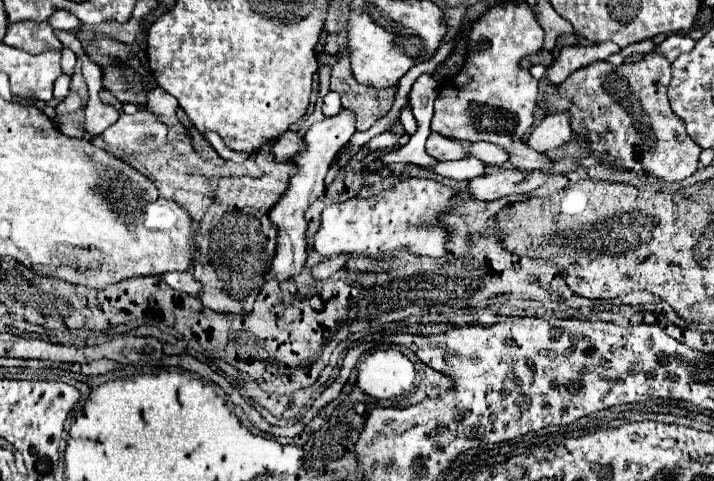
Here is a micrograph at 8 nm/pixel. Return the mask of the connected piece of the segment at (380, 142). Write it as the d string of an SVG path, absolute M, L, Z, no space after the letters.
M385 132L385 134L373 138L371 142L367 142L363 148L367 148L367 150L379 150L379 148L391 148L395 144L397 144L397 140L393 140L393 136L389 132Z

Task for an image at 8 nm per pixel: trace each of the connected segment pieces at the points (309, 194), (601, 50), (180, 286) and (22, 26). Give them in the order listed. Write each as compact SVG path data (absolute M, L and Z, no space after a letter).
M349 108L341 110L337 116L315 122L309 128L309 132L305 134L305 142L309 144L309 148L305 150L305 156L301 156L301 160L297 160L297 166L301 170L291 178L285 196L269 212L271 222L279 228L277 254L275 254L273 266L271 266L277 280L287 280L287 278L291 278L291 276L295 276L303 270L303 264L307 260L307 252L305 252L305 232L307 232L305 212L317 200L317 196L323 194L323 190L325 190L323 178L327 174L329 164L331 164L333 156L351 140L353 134L355 134L355 112L349 110Z
M605 42L605 44L593 44L593 46L567 46L561 50L561 54L555 58L553 66L547 70L547 76L553 84L561 84L565 82L575 70L589 66L597 60L607 60L611 54L619 52L621 48L613 42Z
M189 270L185 272L173 272L173 274L163 274L161 280L165 284L169 284L173 290L179 290L179 292L187 292L191 296L199 296L199 290L201 290L201 284L193 278L193 274Z
M25 20L15 22L9 26L9 32L5 36L5 44L19 46L27 52L41 52L47 48L61 48L63 44L57 42L57 36L53 30L47 30L47 24Z

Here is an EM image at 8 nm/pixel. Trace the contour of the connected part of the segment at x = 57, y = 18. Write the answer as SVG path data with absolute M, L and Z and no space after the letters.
M63 10L55 12L47 22L49 22L49 26L51 26L53 30L75 30L75 28L79 26L79 20L77 20L73 14L63 12Z

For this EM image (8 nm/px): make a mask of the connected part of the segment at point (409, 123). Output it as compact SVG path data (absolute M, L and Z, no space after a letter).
M406 105L405 109L401 111L400 120L407 134L412 135L417 131L418 125L409 105Z

